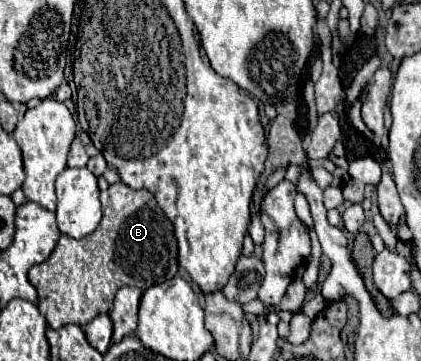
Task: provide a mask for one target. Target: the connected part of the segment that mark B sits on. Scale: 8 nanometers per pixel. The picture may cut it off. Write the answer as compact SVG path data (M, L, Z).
M114 183L106 189L106 197L104 217L94 233L82 239L60 235L52 255L28 271L28 281L38 291L38 309L52 329L68 323L84 327L96 315L110 313L114 295L124 285L148 289L176 275L178 241L154 195L148 189L136 191L124 183Z

